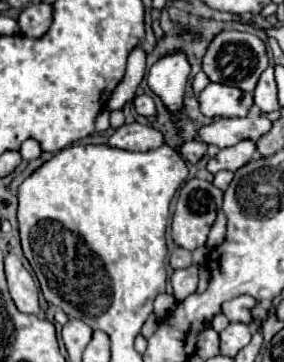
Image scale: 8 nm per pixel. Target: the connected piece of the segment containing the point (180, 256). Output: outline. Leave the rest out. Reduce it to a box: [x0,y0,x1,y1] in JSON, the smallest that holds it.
[169,248,193,270]

